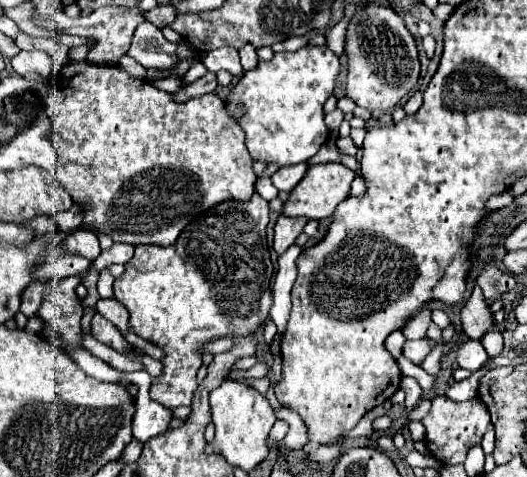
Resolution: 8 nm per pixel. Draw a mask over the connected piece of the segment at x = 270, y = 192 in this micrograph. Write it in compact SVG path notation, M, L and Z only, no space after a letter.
M258 178L256 191L267 201L276 198L279 194L279 191L273 186L270 178Z

